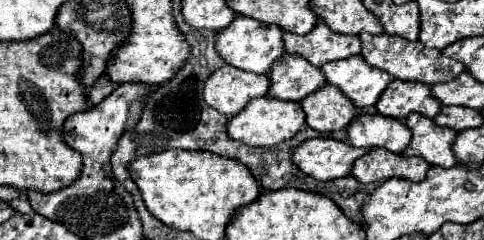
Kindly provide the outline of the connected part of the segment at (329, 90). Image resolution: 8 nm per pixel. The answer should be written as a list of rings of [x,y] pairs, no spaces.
[[[326,84],[318,92],[306,96],[300,104],[306,112],[306,124],[318,132],[342,130],[358,114],[352,100],[332,84]]]

